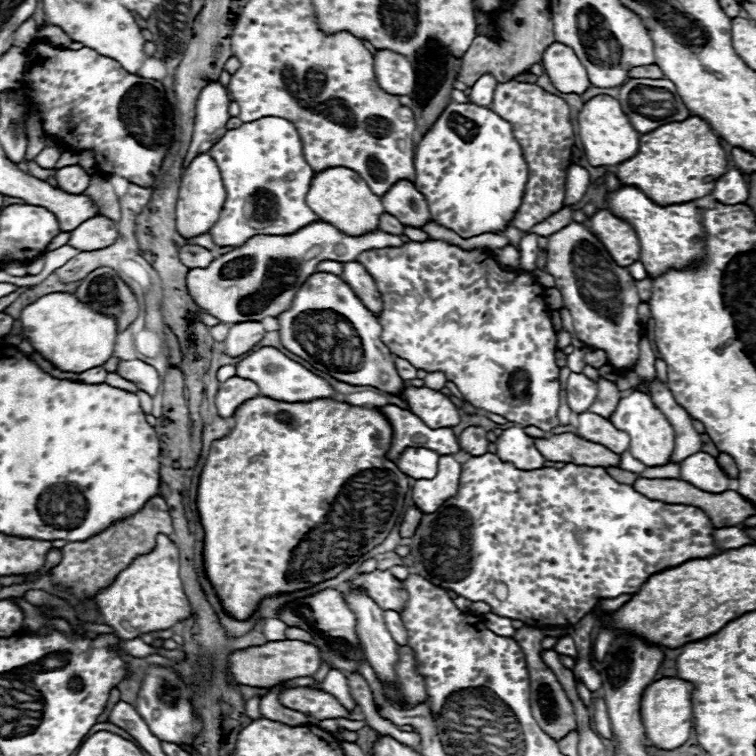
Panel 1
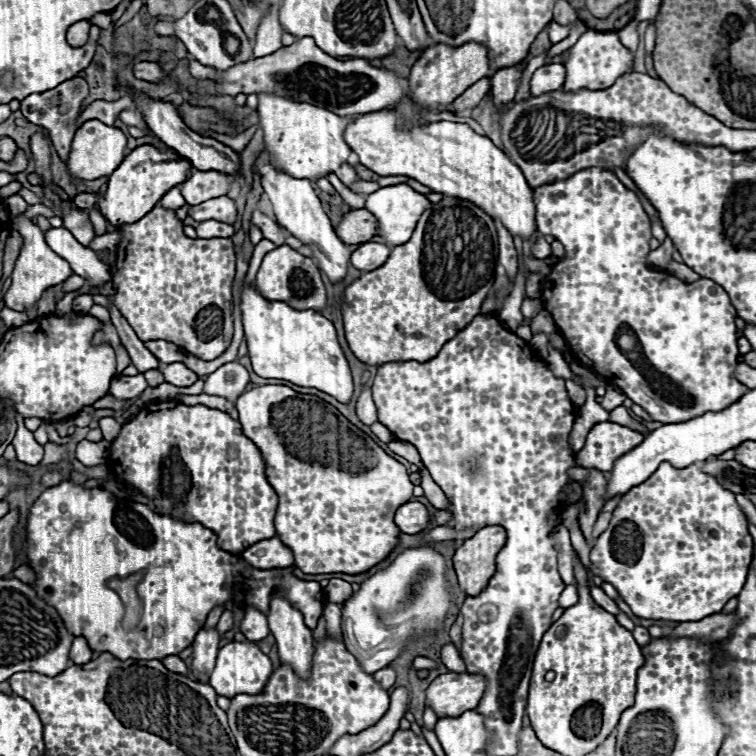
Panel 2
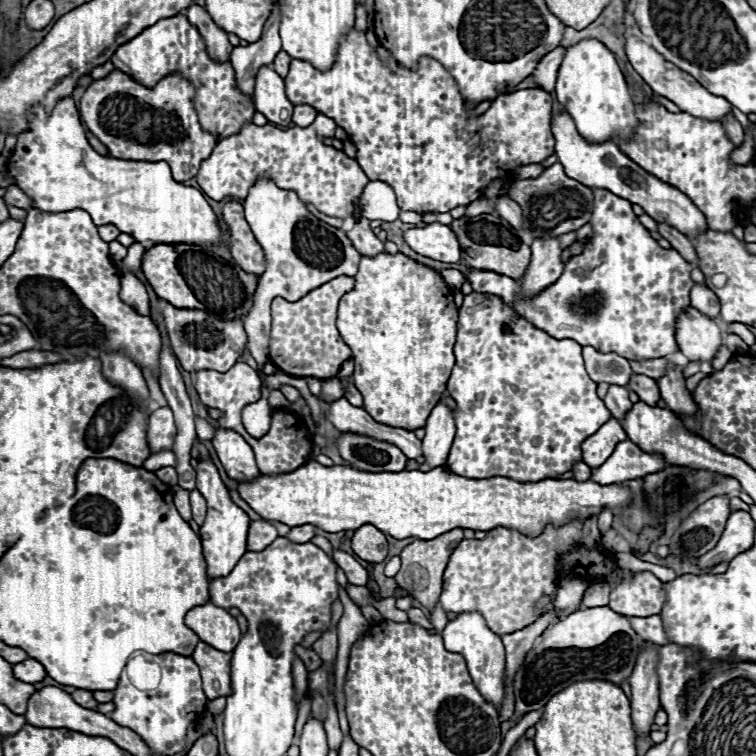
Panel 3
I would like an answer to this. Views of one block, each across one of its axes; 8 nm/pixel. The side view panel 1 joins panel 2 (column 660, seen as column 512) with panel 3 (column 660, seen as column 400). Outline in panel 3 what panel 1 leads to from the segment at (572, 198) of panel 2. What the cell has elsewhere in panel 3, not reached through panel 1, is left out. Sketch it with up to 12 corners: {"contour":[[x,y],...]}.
{"contour":[[592,188],[594,234],[562,276],[468,268],[556,340],[654,360],[678,352],[694,266],[628,200]]}

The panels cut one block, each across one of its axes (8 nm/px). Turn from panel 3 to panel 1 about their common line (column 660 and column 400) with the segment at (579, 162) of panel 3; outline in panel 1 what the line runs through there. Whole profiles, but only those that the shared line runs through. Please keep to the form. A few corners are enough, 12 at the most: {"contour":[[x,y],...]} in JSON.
{"contour":[[408,180],[382,196],[384,210],[404,226],[430,222],[424,196]]}

